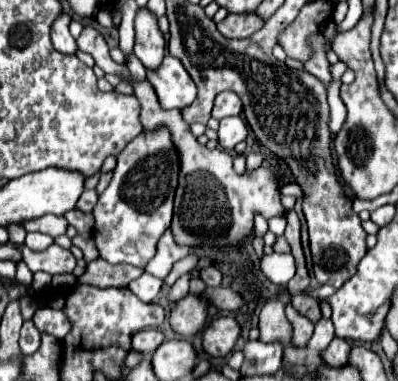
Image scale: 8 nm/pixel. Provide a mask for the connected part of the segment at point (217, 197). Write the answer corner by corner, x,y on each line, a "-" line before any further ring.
85,26
81,36
77,38
79,50
93,56
95,64
105,74
121,76
127,84
133,86
135,98
141,104
141,126
145,132
155,132
159,126
167,126
171,134
171,142
179,154
179,184
175,190
175,208
173,208
173,222
171,232
175,236
177,244
189,244
189,246
209,246
215,250
221,250
225,246
243,244
253,228
253,214
261,214
265,218
283,216
285,208
281,206
281,194
277,186
277,178
271,170
257,168
253,172
237,174
233,170
233,156
225,150
207,150
197,142
197,138
191,134
189,124
181,118
179,110
163,110
159,106
157,94
151,86
151,82
145,80
133,80
131,72
125,64
117,64
109,56
109,46
105,38
91,26

